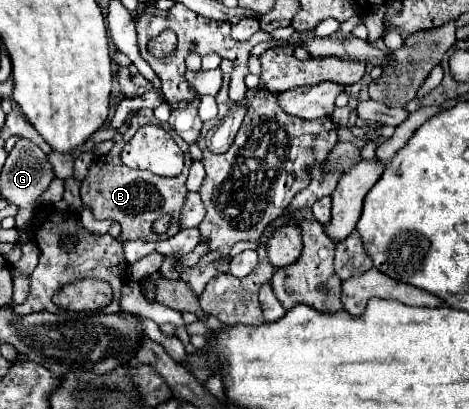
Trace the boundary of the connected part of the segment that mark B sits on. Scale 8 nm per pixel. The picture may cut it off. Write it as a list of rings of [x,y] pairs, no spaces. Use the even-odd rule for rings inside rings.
[[[169,129],[168,132],[186,155],[184,171],[178,177],[160,177],[160,175],[152,175],[148,171],[130,171],[128,167],[124,167],[124,163],[120,163],[120,151],[124,145],[118,145],[116,153],[106,153],[106,155],[98,157],[90,165],[88,177],[82,181],[84,203],[90,205],[94,217],[112,219],[122,225],[122,233],[118,239],[120,243],[124,243],[124,241],[160,241],[160,239],[174,237],[180,231],[180,211],[182,211],[184,197],[188,195],[186,177],[188,177],[188,167],[192,165],[192,157],[188,151],[188,145],[184,143],[183,139],[172,129]],[[164,213],[170,213],[174,217],[172,227],[166,235],[156,235],[156,233],[152,233],[152,223],[158,217],[162,217]]]

